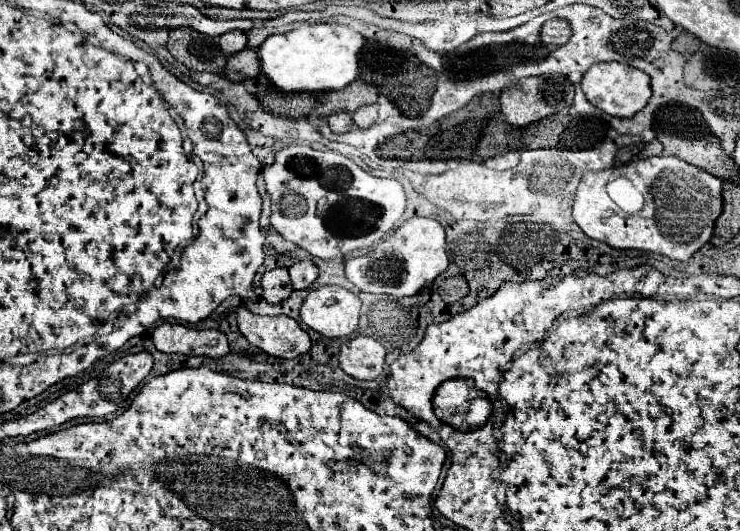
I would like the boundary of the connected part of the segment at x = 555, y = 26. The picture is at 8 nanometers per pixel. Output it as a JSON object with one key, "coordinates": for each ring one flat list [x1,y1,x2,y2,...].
{"coordinates":[[554,18,554,20,548,20,542,26,540,36,542,36,542,44,562,46,562,44,566,44,570,40,572,28,570,28,570,24,564,18]]}

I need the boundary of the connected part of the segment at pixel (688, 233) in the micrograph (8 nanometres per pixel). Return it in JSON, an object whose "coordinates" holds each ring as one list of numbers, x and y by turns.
{"coordinates":[[654,156,606,170,586,172,574,196,574,222,584,230,586,236,606,242,612,248,658,252,678,262,686,262,712,238,714,222,720,214,722,180,702,168,694,168,676,156]]}

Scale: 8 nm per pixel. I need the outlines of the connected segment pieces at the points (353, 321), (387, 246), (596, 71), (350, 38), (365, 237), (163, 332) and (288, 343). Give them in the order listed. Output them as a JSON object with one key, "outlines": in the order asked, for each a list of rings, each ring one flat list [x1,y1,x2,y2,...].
{"outlines":[[[322,286,310,290,300,308,300,318,326,338,342,338,356,330,360,304,358,296,346,288]],[[410,218,394,230,390,238,380,242,372,252,350,258,346,262,346,278,362,292,388,294,394,298,414,296,430,288,434,278,448,268,446,232,434,218]],[[598,62,594,66,590,66,582,78,582,90,588,98,588,102,592,102,596,108,604,110,610,116,618,116,618,118,630,118,636,112,640,112,646,102,652,96,652,88,650,88,650,76,642,70,636,70,632,66,620,64,620,62]],[[316,22,302,24,298,30,270,36,260,48,258,56,262,72,286,92,322,92,340,90,360,76,360,52,366,38,346,24]],[[290,144,276,152,274,164,264,172,264,182,266,192,272,198,274,210,270,216,270,224,274,226,274,230,282,238,294,242,296,246,304,248,306,252,322,260,332,260,358,248,370,248,396,226,406,208,406,194,398,180,372,176,342,154,318,152,310,146,300,144]],[[162,324,152,334,156,350,164,354,186,354,186,356,206,356,220,358,228,354,226,334,220,330,194,330,182,324]],[[240,306,238,328,244,338,274,358,296,358,310,350,310,336,288,316,258,316]]]}

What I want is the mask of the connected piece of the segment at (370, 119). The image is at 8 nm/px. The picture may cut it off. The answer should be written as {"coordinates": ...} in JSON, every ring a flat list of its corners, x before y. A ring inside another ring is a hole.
{"coordinates":[[362,106,360,110,356,110,352,114,352,120,360,126,360,128,368,128,376,122,376,116,378,116,378,110,376,106]]}

